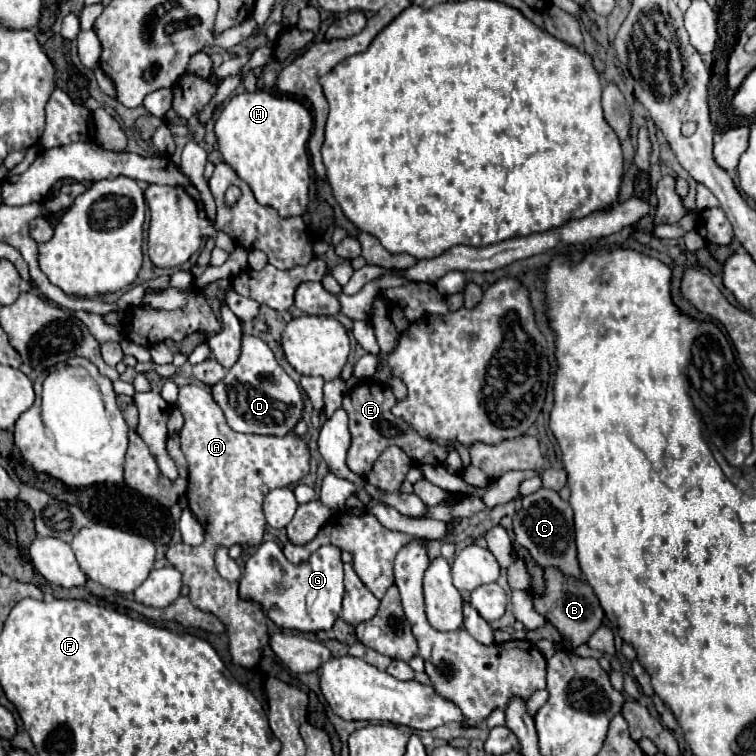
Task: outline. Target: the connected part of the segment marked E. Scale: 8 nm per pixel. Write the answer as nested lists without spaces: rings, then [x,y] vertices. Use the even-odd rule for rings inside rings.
[[[361,380],[355,388],[351,388],[343,398],[343,408],[349,414],[349,432],[351,432],[351,448],[347,452],[347,468],[361,478],[367,478],[375,460],[387,446],[399,446],[415,464],[445,464],[449,450],[433,440],[421,438],[407,422],[393,416],[391,408],[395,406],[395,396],[389,386],[379,384],[375,380]]]

